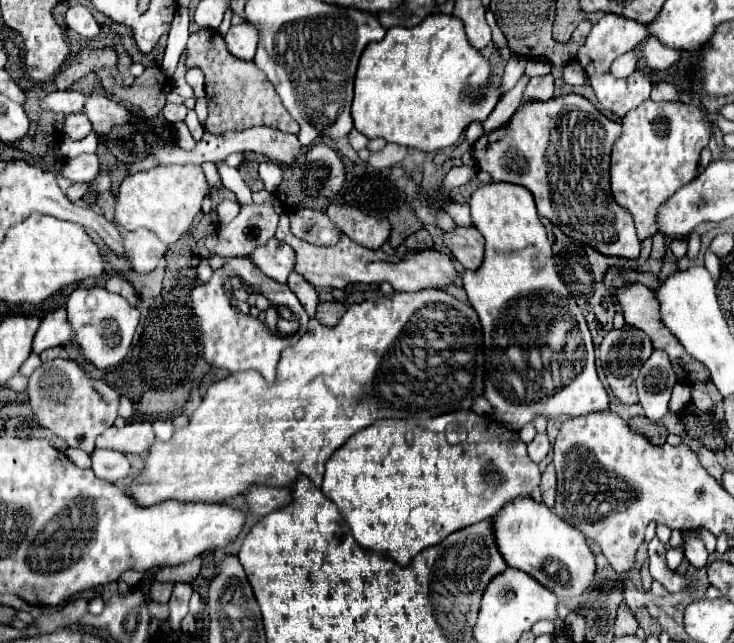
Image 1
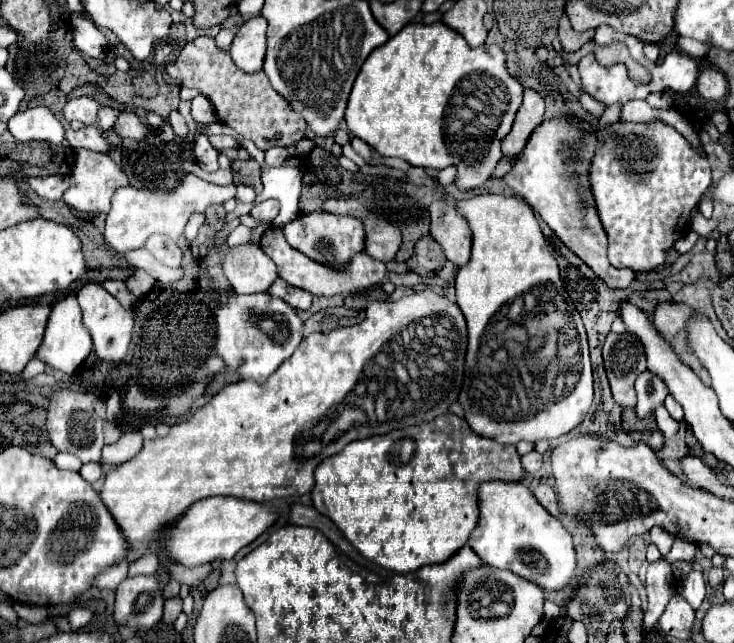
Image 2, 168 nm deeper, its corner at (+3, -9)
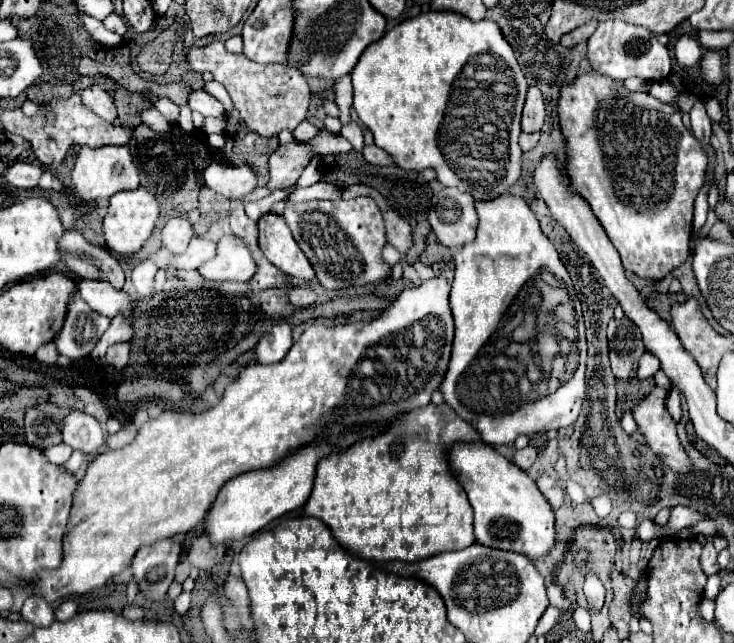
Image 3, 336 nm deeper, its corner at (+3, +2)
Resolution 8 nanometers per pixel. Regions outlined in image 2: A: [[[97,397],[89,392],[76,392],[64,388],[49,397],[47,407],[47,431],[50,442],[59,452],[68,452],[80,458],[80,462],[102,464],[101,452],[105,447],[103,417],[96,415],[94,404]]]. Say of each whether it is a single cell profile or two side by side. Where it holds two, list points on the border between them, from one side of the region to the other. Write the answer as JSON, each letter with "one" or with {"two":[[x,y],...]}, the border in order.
{"A":"one"}

